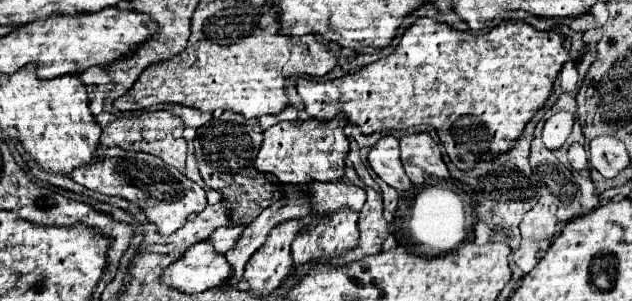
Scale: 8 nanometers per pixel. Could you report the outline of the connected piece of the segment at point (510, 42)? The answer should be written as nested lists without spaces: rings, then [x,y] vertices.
[[[417,17],[417,21],[405,29],[401,43],[391,55],[333,81],[299,77],[295,89],[311,117],[333,119],[337,113],[345,113],[363,135],[387,129],[405,131],[417,125],[431,125],[439,133],[451,163],[457,169],[467,171],[483,155],[495,153],[495,147],[507,147],[511,139],[517,139],[533,113],[543,107],[557,73],[563,63],[569,61],[569,51],[563,47],[563,39],[565,37],[555,31],[537,31],[531,25],[513,19],[503,19],[489,33],[479,35],[458,31],[435,19]]]

